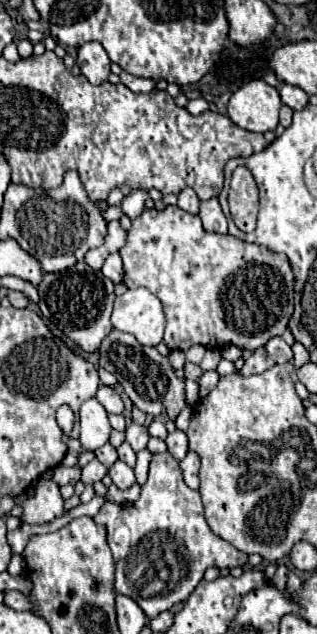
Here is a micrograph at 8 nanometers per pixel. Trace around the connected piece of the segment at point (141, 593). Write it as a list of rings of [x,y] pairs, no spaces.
[[[153,454],[151,478],[141,488],[141,498],[133,506],[103,504],[93,518],[107,532],[107,544],[115,560],[115,592],[133,598],[147,618],[155,618],[173,604],[183,602],[203,580],[207,568],[235,568],[247,564],[247,554],[215,536],[203,516],[199,492],[185,486],[179,462],[169,454]]]

